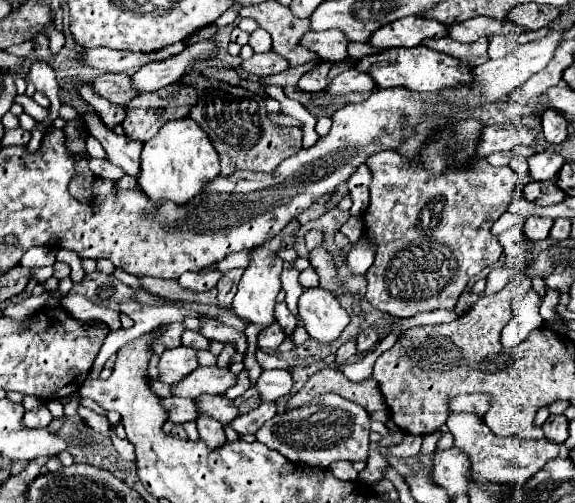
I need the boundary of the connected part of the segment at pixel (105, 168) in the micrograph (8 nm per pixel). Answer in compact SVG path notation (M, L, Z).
M90 159L88 161L88 167L94 175L98 177L104 177L104 179L112 179L112 181L118 181L120 177L124 177L124 171L118 169L116 165L112 165L110 161L106 159Z

